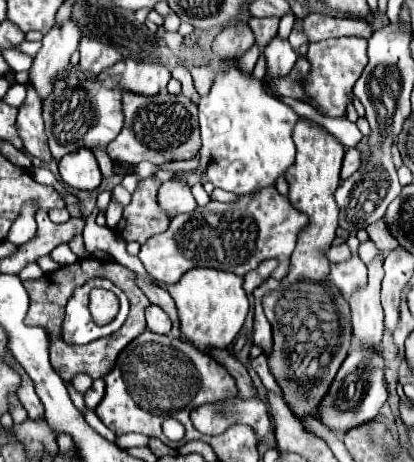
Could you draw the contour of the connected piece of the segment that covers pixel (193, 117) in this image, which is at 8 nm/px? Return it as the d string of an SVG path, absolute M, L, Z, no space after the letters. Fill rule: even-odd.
M123 91L123 115L125 125L121 133L105 149L115 163L139 165L141 161L149 161L161 165L167 161L187 161L193 159L201 147L197 105L183 93L157 93L155 97L145 97L133 91Z

